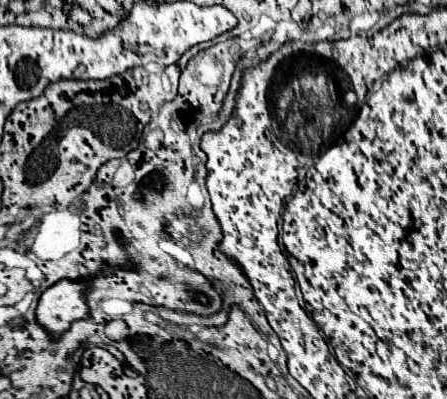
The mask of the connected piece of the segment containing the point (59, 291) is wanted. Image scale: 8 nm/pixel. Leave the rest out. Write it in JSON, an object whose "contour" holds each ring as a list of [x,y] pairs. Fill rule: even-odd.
{"contour":[[[61,279],[45,289],[37,303],[37,323],[51,339],[59,339],[69,331],[73,321],[89,319],[87,305],[89,279]]]}

